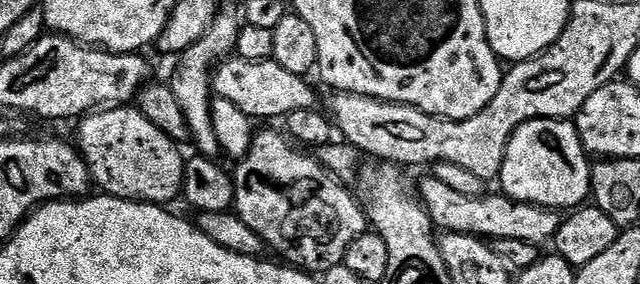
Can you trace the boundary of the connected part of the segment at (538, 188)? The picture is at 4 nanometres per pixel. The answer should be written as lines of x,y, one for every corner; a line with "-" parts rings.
532,119
519,125
507,145
503,169
499,176
500,183
500,190
510,199
536,207
576,209
582,206
591,195
591,159
585,154
585,146
581,144
576,122
567,119

